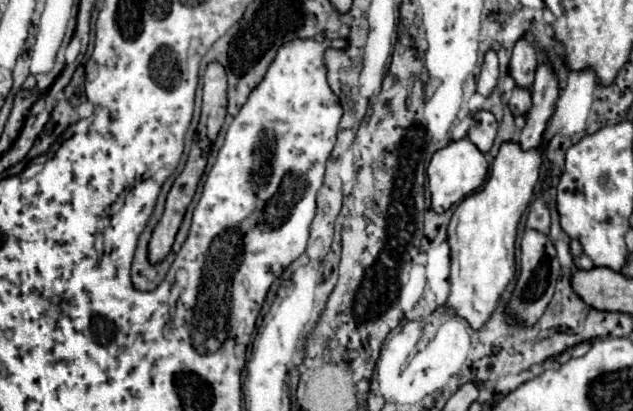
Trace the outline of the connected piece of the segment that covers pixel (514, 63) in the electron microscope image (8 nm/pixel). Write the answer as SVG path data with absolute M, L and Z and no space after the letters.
M521 38L513 48L513 56L511 56L511 64L509 64L511 78L515 80L515 84L519 88L529 90L535 82L537 66L539 66L539 54L537 54L535 46L529 44L525 38Z

